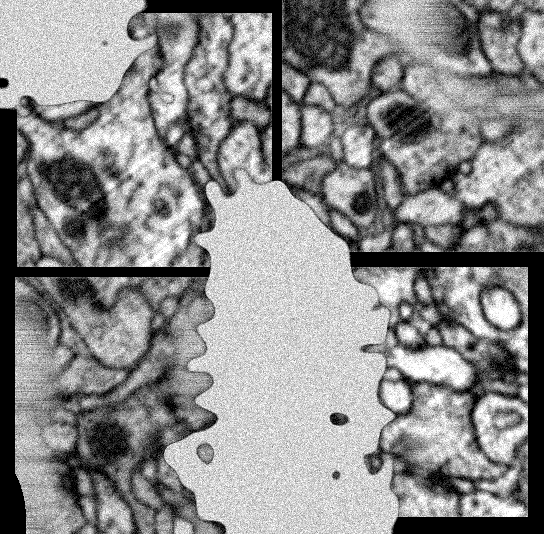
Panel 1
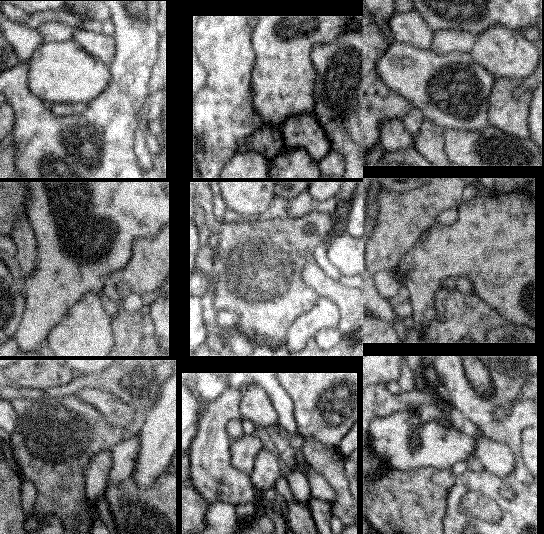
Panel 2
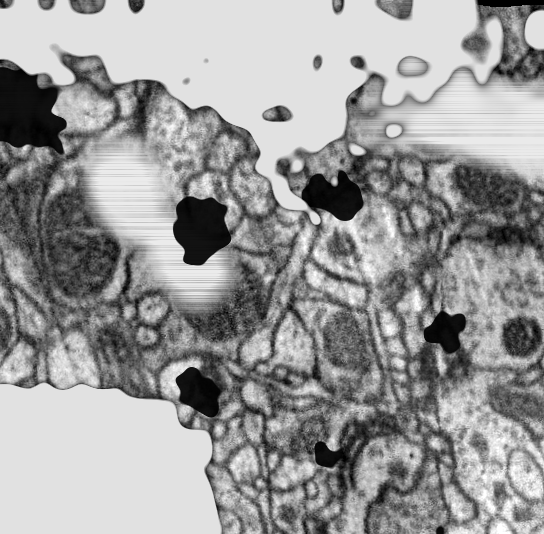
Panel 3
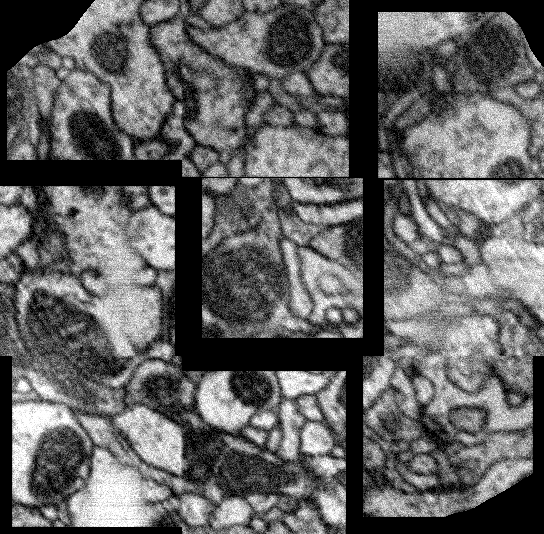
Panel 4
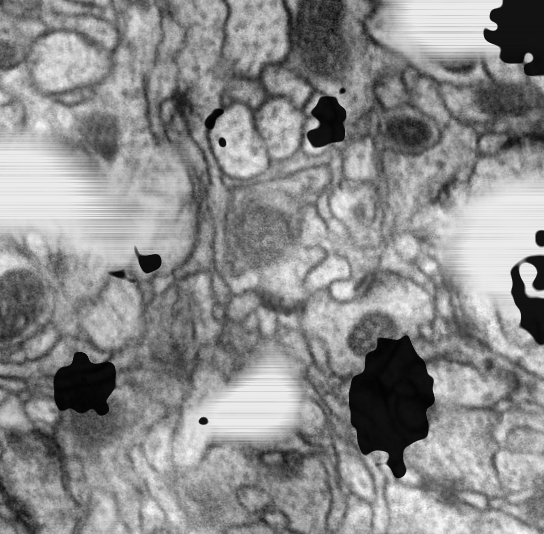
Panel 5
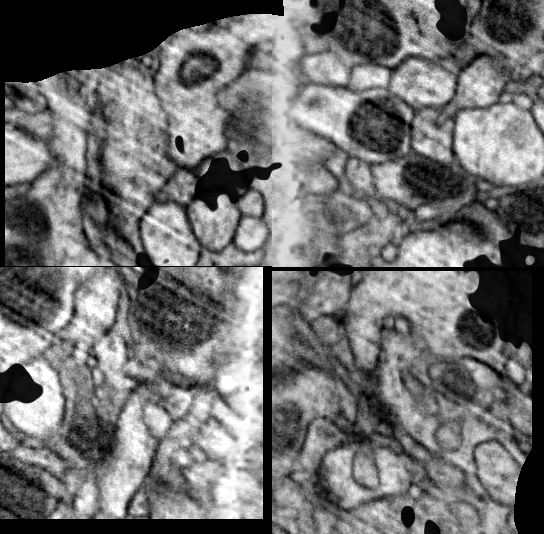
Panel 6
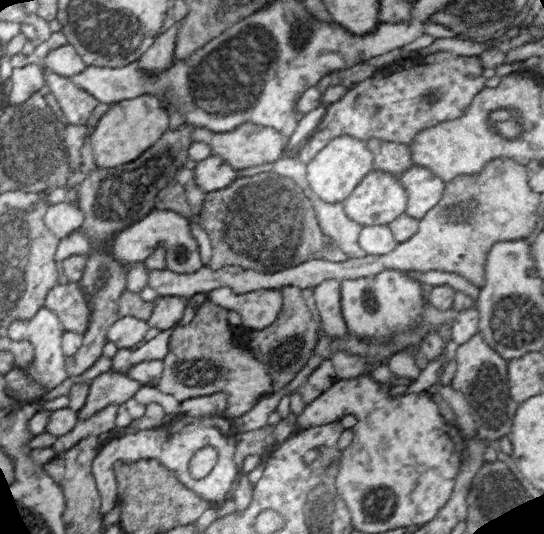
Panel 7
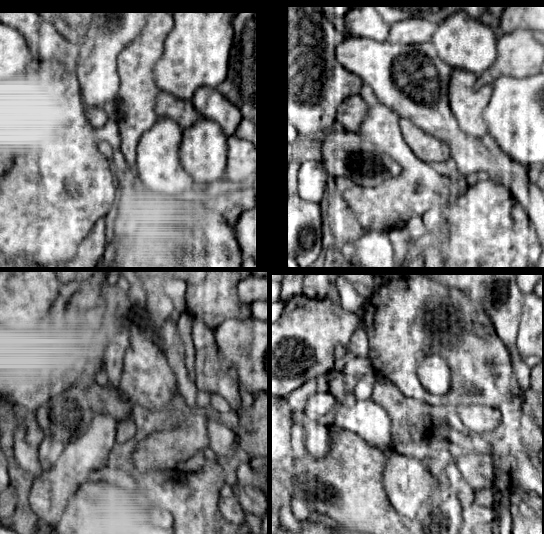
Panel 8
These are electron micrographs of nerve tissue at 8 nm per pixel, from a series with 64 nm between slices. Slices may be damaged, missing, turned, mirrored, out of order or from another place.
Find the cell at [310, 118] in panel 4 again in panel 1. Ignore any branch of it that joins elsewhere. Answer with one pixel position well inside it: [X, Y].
[535, 178]

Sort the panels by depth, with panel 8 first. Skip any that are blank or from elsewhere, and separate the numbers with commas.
8, 1, 5, 2, 6, 7, 3, 4

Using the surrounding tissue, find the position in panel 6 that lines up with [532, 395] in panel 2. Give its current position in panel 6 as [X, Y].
[478, 411]

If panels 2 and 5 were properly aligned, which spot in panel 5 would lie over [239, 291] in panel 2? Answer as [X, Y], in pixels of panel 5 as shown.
[247, 256]

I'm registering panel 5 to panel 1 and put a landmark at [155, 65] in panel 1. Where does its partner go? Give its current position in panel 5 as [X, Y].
[150, 42]

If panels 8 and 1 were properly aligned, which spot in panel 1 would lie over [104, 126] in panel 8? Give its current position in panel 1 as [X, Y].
[181, 141]

